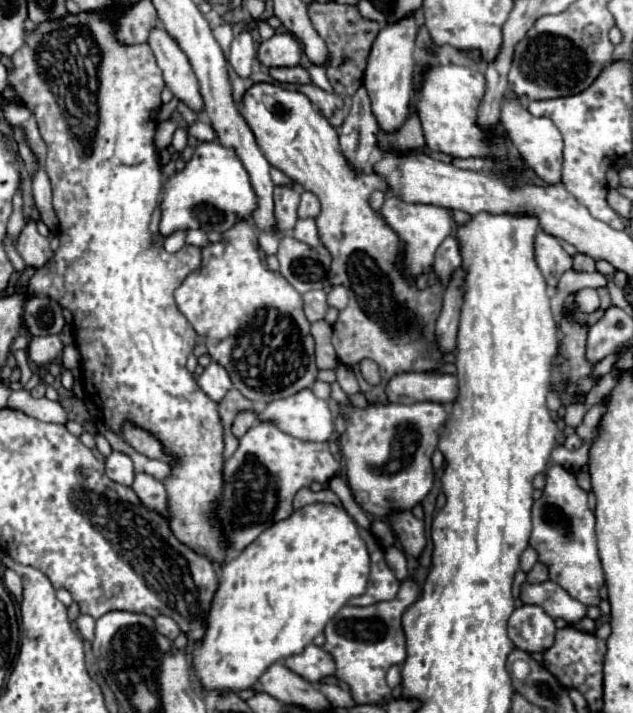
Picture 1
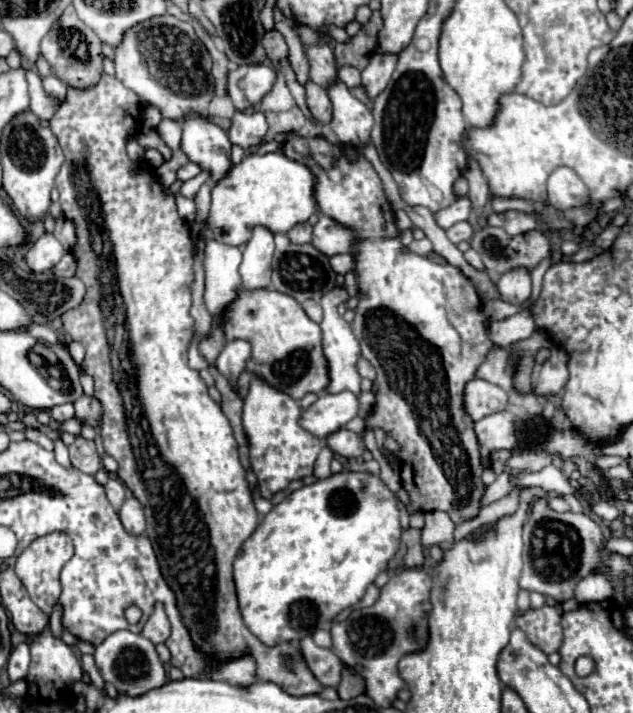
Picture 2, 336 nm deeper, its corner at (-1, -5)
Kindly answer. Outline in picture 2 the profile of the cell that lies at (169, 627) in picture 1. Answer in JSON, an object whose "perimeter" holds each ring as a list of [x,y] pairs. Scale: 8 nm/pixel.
{"perimeter":[[[160,604],[154,608],[154,614],[144,624],[142,634],[152,644],[160,644],[160,642],[166,642],[170,638],[170,622],[168,622],[168,616],[164,614],[164,608]]]}

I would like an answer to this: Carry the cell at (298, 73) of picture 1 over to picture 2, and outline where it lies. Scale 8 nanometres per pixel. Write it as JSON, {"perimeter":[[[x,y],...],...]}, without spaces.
{"perimeter":[[[312,80],[306,82],[306,104],[308,104],[312,116],[318,122],[322,122],[322,124],[330,122],[330,118],[332,118],[330,98],[328,98],[326,90],[322,86],[318,86],[318,84],[314,84]]]}

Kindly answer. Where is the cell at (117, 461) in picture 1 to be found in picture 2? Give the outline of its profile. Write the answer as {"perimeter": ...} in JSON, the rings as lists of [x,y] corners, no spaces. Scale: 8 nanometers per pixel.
{"perimeter":[[[112,476],[112,478],[108,480],[108,484],[106,484],[106,496],[108,496],[110,504],[118,510],[118,508],[122,506],[124,498],[126,498],[126,486],[124,486],[124,482],[122,482],[120,478]]]}

